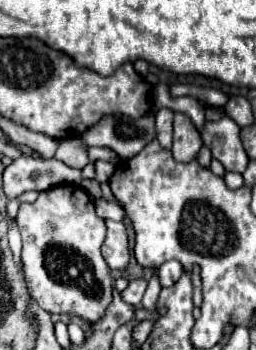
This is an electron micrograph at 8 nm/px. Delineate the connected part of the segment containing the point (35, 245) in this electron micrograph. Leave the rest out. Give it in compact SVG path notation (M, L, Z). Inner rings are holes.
M60 184L40 192L36 202L22 204L16 214L16 224L22 234L24 282L38 306L50 314L70 314L80 316L86 322L96 322L96 318L104 314L104 306L108 306L108 302L112 300L114 280L100 254L100 246L106 236L106 226L104 220L98 218L94 212L94 200L88 198L84 188L76 184Z

